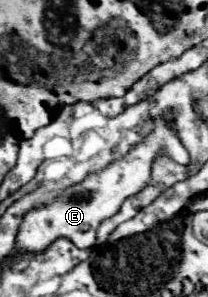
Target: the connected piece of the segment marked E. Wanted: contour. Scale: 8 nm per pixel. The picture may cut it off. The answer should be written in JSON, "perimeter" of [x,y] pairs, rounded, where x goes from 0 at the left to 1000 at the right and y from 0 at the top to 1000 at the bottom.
{"perimeter":[[[764,404],[745,438],[678,485],[659,485],[611,525],[591,525],[582,539],[553,539],[476,586],[418,593],[389,620],[322,633],[245,687],[207,700],[168,700],[139,721],[120,721],[120,741],[82,788],[82,842],[207,848],[226,822],[245,822],[264,801],[293,801],[293,795],[341,808],[370,835],[447,835],[476,747],[543,727],[601,667],[659,653],[707,620],[726,545],[774,505],[813,512],[813,532],[832,532],[851,552],[880,552],[880,559],[909,552],[909,512],[889,505],[889,492],[861,478],[841,444],[813,438],[784,404]]]}

